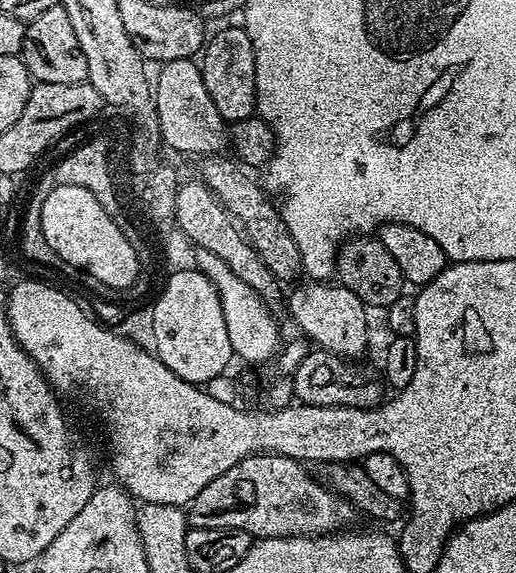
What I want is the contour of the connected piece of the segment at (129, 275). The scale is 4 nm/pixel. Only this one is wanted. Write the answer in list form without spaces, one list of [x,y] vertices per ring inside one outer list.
[[[57,184],[51,187],[46,190],[44,208],[40,208],[40,228],[44,228],[44,240],[48,240],[52,252],[83,274],[96,276],[100,284],[108,284],[113,290],[131,286],[139,269],[137,254],[112,216],[104,212],[100,200],[96,200],[88,188]]]

